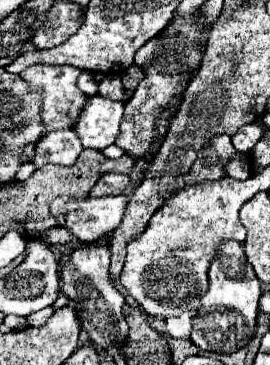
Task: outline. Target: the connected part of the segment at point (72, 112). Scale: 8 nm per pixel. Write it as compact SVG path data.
M31 65L27 67L27 71L21 73L21 79L27 83L27 87L31 89L39 89L41 93L41 123L43 123L43 135L47 135L47 131L55 131L55 129L71 129L75 127L75 123L79 123L79 115L83 111L83 107L89 101L89 95L81 93L75 85L79 77L79 69L71 67L71 65Z

